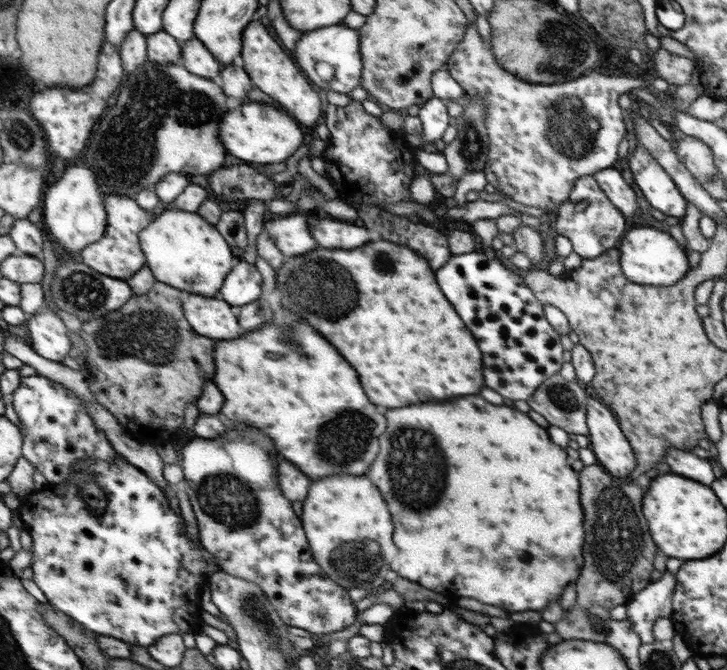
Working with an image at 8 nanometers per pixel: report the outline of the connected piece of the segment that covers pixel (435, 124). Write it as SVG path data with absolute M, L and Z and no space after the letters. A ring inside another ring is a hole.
M435 97L419 105L418 111L416 118L422 125L421 134L409 135L408 140L409 144L419 148L423 142L431 143L441 138L443 131L449 126L449 116L446 114L445 101Z

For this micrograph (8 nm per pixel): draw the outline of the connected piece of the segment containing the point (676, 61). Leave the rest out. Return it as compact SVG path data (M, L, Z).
M663 48L653 53L653 64L657 77L663 79L667 85L680 85L691 82L691 74L697 63L681 56L672 56Z

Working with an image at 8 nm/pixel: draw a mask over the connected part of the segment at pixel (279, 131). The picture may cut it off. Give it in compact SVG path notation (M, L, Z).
M257 102L243 104L225 114L225 120L221 120L221 140L225 140L229 154L255 164L285 162L285 158L289 158L303 142L297 124L289 116Z

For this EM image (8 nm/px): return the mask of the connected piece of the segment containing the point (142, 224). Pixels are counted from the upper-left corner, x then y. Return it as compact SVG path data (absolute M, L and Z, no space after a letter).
M127 196L106 197L105 208L108 209L109 214L107 230L109 236L104 235L97 244L91 244L87 250L83 250L83 258L91 268L99 270L101 274L127 280L137 274L137 270L140 271L148 262L140 244L140 234L153 222L156 215L153 212L147 212L145 208L141 208L136 199Z

